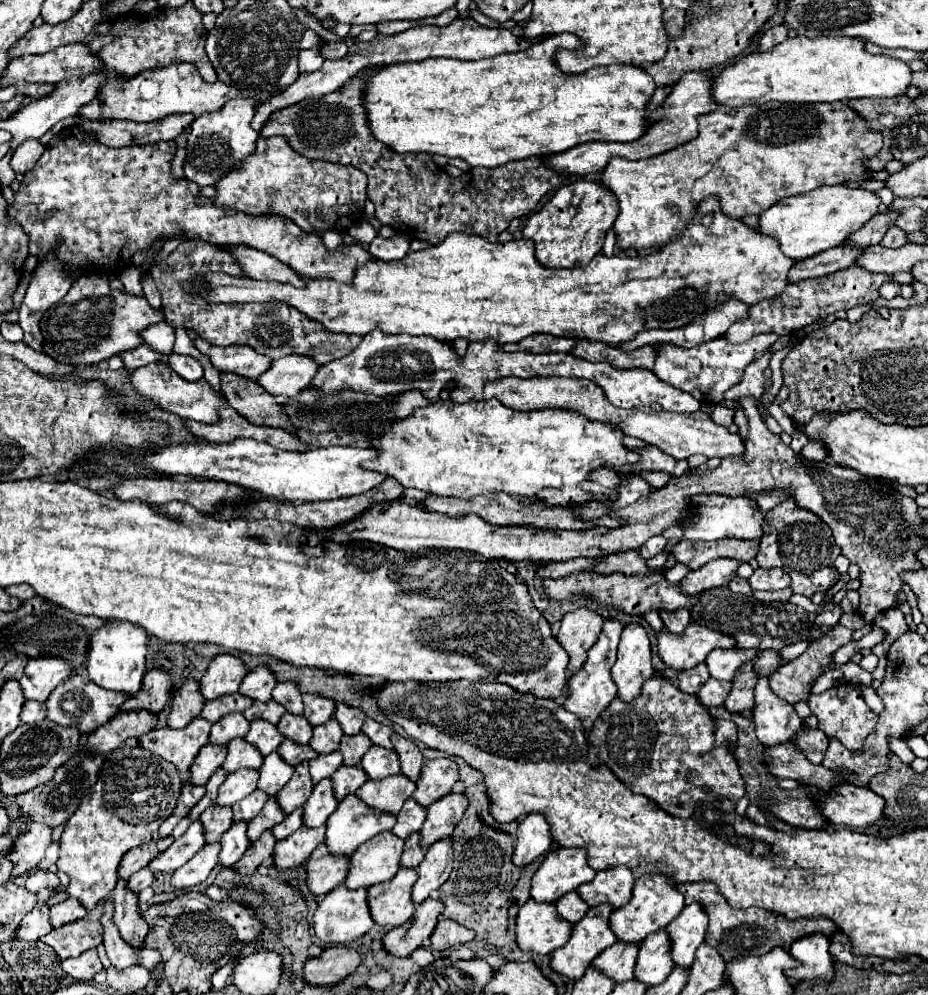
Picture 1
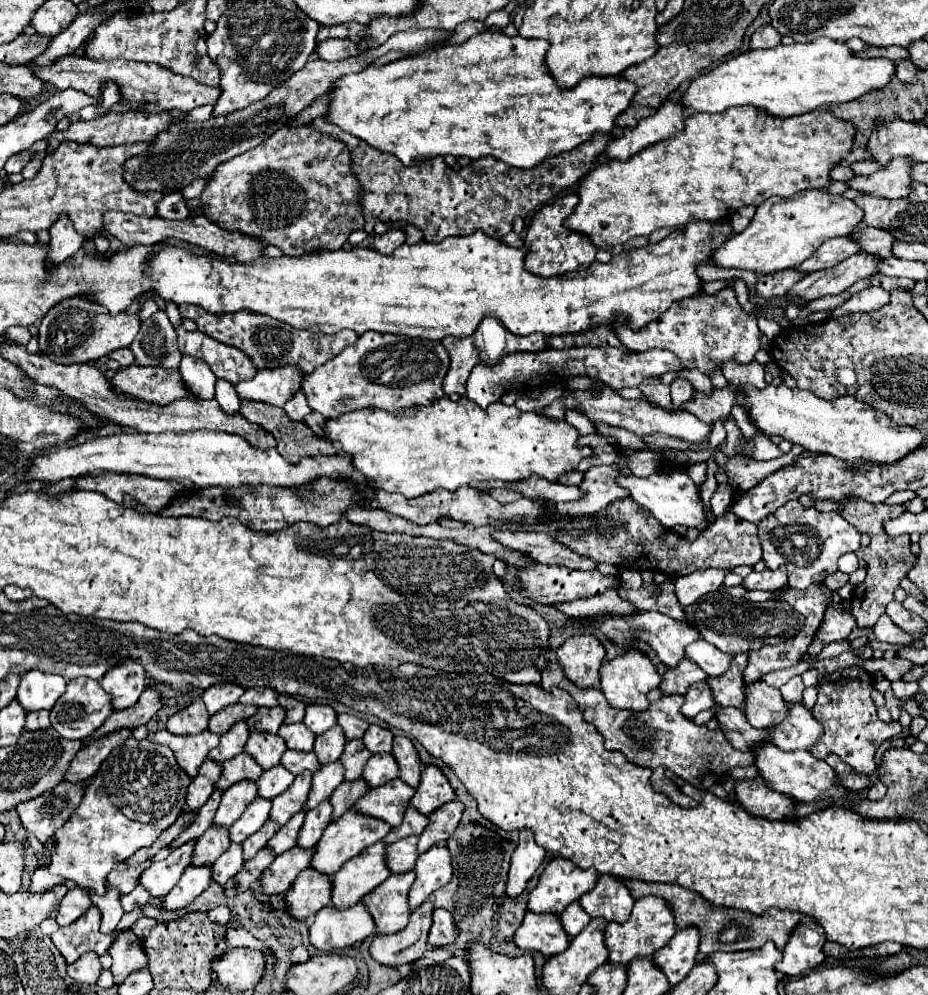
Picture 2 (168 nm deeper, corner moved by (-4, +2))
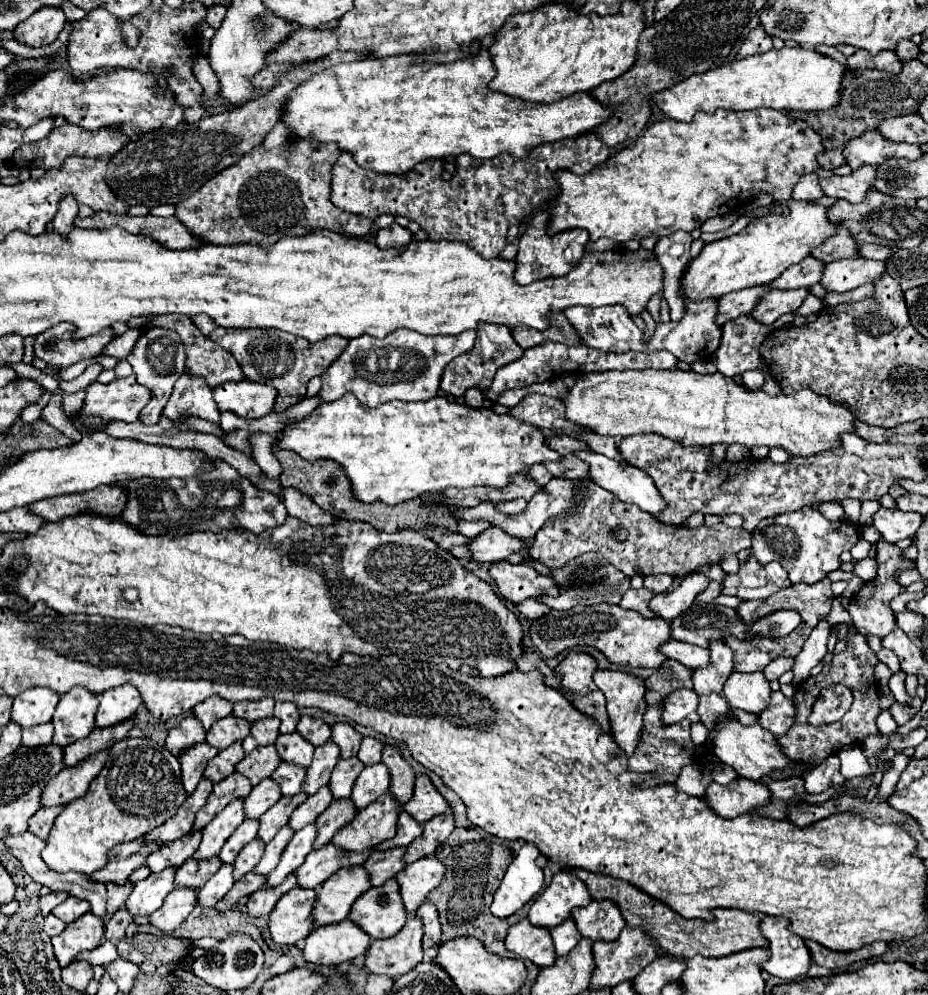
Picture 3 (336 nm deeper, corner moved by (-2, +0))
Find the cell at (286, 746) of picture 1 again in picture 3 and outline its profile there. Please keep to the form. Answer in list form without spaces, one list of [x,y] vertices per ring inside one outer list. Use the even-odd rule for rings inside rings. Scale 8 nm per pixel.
[[[280,763],[280,767],[272,775],[272,779],[278,781],[282,795],[296,795],[300,791],[304,777],[306,777],[306,769],[294,767],[294,765],[288,765],[288,763]]]

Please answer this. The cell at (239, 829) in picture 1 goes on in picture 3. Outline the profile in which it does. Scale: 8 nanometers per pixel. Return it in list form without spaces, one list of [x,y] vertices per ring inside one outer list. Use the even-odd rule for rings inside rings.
[[[222,865],[222,867],[218,869],[218,873],[198,891],[198,895],[196,895],[198,905],[204,907],[204,909],[214,907],[214,905],[230,891],[232,885],[234,885],[234,879],[232,879],[232,865],[230,865],[230,867]]]

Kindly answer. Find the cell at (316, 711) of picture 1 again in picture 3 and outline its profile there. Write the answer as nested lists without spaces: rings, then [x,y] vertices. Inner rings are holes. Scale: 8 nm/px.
[[[308,715],[300,717],[296,731],[298,731],[308,743],[312,743],[314,747],[320,747],[322,743],[326,743],[326,741],[330,739],[330,735],[332,735],[330,727],[328,727],[324,721],[314,719],[314,717],[308,717]]]

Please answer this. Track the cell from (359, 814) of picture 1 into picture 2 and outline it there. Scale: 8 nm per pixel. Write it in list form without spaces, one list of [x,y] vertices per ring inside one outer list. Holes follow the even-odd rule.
[[[348,809],[342,817],[338,817],[336,821],[332,821],[324,829],[324,833],[322,833],[322,837],[320,837],[318,845],[316,845],[316,855],[312,857],[310,865],[314,869],[320,869],[320,873],[334,875],[348,859],[352,859],[358,853],[362,853],[368,845],[384,839],[388,831],[390,831],[388,823],[384,823],[384,821],[380,821],[376,817],[370,817],[370,815],[364,815],[364,813],[356,811],[356,809]]]

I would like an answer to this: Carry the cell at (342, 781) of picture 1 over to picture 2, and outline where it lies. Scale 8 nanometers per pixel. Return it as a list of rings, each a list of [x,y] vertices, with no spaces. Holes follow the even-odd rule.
[[[356,779],[356,781],[342,781],[340,787],[334,789],[332,797],[330,797],[330,803],[334,807],[334,819],[338,819],[344,811],[348,811],[356,801],[358,797],[362,797],[370,787],[366,785],[364,779]]]

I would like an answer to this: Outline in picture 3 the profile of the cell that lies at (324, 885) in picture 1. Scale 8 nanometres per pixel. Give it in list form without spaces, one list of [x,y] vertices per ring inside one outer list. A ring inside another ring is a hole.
[[[288,891],[268,917],[268,929],[276,945],[298,945],[314,929],[310,923],[310,911],[314,909],[314,891]]]

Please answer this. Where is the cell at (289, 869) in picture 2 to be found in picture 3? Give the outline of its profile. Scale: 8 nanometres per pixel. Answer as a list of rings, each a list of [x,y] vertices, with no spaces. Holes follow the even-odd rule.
[[[288,875],[288,879],[280,885],[280,887],[264,887],[264,889],[258,889],[254,895],[248,897],[248,903],[246,903],[246,913],[250,917],[264,917],[264,915],[270,915],[276,901],[288,893],[290,889],[296,887],[296,879],[294,875]]]

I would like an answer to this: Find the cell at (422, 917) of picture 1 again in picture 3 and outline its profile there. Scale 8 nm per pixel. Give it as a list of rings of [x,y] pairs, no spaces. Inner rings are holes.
[[[418,917],[406,921],[406,927],[390,939],[372,941],[366,951],[364,967],[368,973],[398,979],[422,961],[422,923]]]

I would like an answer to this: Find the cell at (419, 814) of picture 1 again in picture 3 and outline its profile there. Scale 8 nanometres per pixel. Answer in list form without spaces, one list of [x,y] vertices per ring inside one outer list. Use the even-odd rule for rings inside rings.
[[[402,811],[398,815],[398,825],[396,825],[396,837],[378,843],[378,851],[388,851],[394,847],[406,847],[408,843],[412,843],[416,837],[422,835],[422,825],[416,823],[406,811]]]

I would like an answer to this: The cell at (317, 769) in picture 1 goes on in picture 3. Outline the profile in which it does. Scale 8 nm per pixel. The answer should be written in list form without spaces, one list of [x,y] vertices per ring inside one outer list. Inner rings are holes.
[[[324,787],[322,791],[318,791],[318,793],[314,793],[312,797],[308,797],[308,799],[292,813],[292,819],[290,819],[288,825],[292,827],[292,831],[300,831],[302,827],[314,823],[316,817],[318,817],[322,811],[326,811],[330,803],[332,803],[332,799],[330,799],[330,789]]]

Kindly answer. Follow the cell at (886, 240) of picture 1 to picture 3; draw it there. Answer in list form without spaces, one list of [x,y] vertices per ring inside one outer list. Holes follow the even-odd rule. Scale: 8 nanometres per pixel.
[[[836,231],[832,237],[828,237],[822,245],[818,245],[814,251],[810,251],[812,257],[822,259],[824,263],[828,261],[838,261],[838,259],[848,259],[856,257],[856,241],[848,231]]]

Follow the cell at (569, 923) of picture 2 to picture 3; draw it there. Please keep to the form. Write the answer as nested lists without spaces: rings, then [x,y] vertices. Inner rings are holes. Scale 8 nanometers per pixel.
[[[568,919],[566,923],[560,923],[558,927],[550,929],[550,935],[554,939],[554,947],[556,947],[558,957],[568,955],[578,945],[578,941],[582,939],[582,935],[578,935],[578,929],[574,927],[572,919]]]

